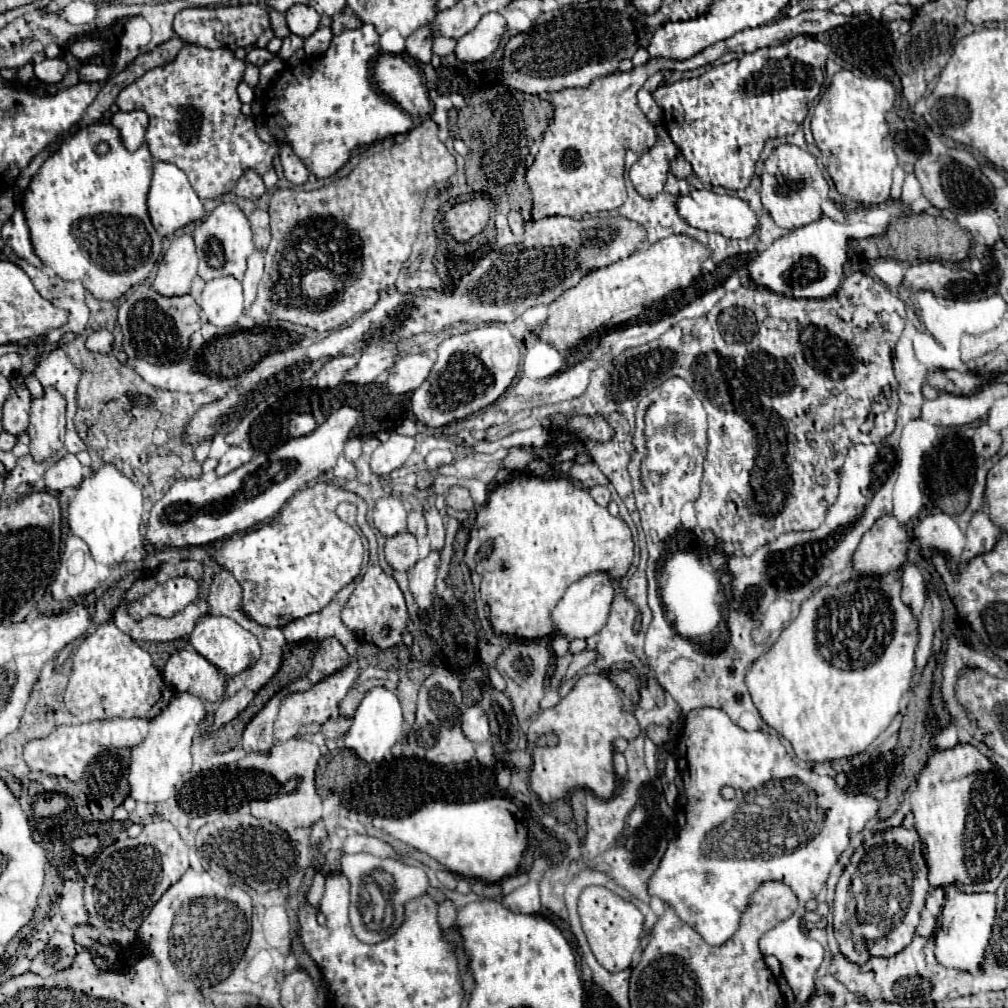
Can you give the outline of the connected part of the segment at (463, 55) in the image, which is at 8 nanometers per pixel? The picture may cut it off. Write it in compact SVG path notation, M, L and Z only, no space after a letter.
M500 12L486 14L470 34L462 36L456 42L454 50L456 58L462 62L486 60L498 48L504 30L506 30L506 20Z

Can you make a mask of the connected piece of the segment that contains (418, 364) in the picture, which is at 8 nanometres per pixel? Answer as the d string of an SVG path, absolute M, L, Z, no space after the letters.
M406 354L390 370L386 388L392 394L406 394L416 390L430 374L434 358L430 354Z

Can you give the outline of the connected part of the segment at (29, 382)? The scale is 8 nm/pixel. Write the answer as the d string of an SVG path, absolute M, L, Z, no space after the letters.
M30 374L30 376L26 376L26 388L28 388L28 392L30 392L30 398L32 400L36 400L36 398L42 398L44 396L44 390L42 390L42 386L40 386L40 382Z

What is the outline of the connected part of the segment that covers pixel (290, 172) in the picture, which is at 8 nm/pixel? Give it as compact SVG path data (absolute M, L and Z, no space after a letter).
M282 144L280 146L280 162L282 162L282 168L284 168L284 176L296 184L296 186L302 186L306 180L308 180L308 170L306 166L302 164L302 160L290 150L290 146Z

